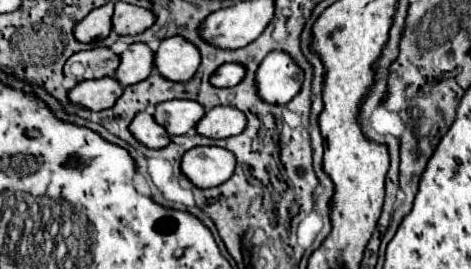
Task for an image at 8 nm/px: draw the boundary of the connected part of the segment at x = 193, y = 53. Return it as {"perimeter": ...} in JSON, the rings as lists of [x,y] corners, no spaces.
{"perimeter":[[[171,36],[163,40],[155,52],[155,70],[173,82],[189,80],[197,72],[199,62],[199,48],[183,36]]]}

